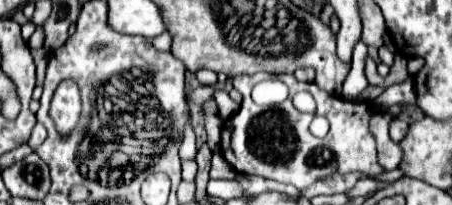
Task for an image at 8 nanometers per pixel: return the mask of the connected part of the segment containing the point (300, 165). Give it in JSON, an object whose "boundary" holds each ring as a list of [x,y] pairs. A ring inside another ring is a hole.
{"boundary":[[[255,73],[255,75],[237,75],[233,77],[233,87],[243,95],[243,103],[239,111],[223,123],[221,135],[221,153],[227,163],[245,175],[259,175],[265,179],[273,179],[279,183],[295,185],[297,189],[305,189],[317,177],[329,173],[349,173],[361,171],[365,175],[377,175],[383,169],[377,165],[377,149],[375,139],[369,133],[369,119],[375,109],[365,103],[345,103],[341,97],[327,95],[313,83],[301,83],[291,73],[275,75],[285,85],[289,85],[289,99],[283,101],[279,107],[259,107],[251,99],[251,89],[255,83],[269,79],[269,73]],[[299,91],[307,91],[315,99],[315,111],[303,113],[293,105],[293,95]],[[313,117],[325,117],[329,121],[329,133],[319,139],[311,135],[309,123]]]}

